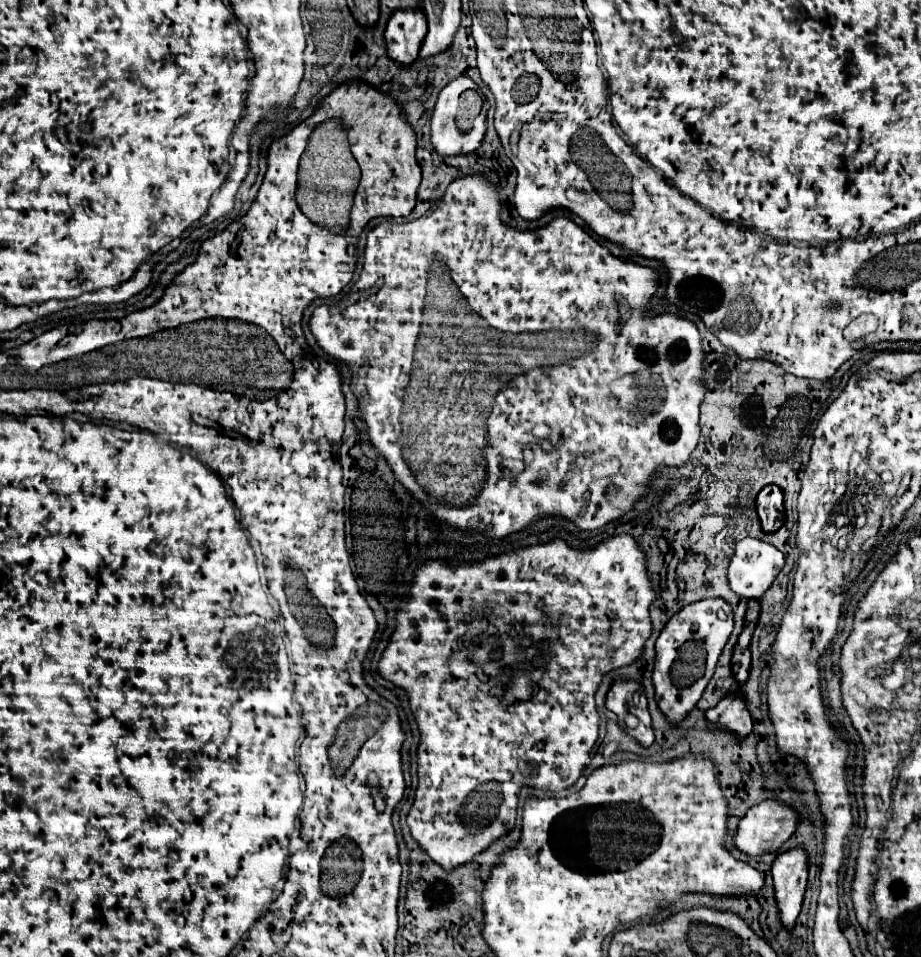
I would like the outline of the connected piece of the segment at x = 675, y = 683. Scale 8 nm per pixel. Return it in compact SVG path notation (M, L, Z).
M704 598L692 602L676 612L660 632L656 640L656 662L654 662L654 686L656 702L672 724L678 724L700 700L708 686L716 662L732 634L734 612L724 598Z

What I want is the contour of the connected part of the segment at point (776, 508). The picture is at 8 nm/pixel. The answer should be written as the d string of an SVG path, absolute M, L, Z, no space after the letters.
M774 484L762 488L756 498L756 510L758 510L758 518L762 522L764 532L780 530L786 522L784 492Z

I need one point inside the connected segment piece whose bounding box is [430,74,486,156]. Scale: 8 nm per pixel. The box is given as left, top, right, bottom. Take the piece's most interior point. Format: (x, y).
(448, 139)

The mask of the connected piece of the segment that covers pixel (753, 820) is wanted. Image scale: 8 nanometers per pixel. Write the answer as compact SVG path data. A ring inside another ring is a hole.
M764 800L740 820L734 846L750 856L776 852L796 832L798 824L800 814L792 806L780 800Z

